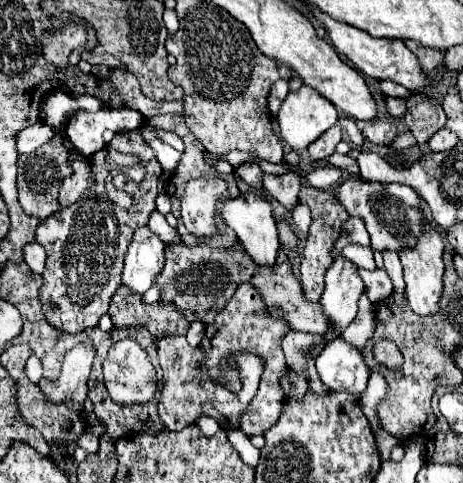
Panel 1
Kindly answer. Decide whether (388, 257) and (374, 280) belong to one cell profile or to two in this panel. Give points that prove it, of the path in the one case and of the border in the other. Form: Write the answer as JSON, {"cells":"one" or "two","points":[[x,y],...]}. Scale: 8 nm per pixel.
{"cells":"two","points":[[383,268],[385,268],[387,274],[389,274],[391,280],[393,281],[394,288],[391,297]]}

